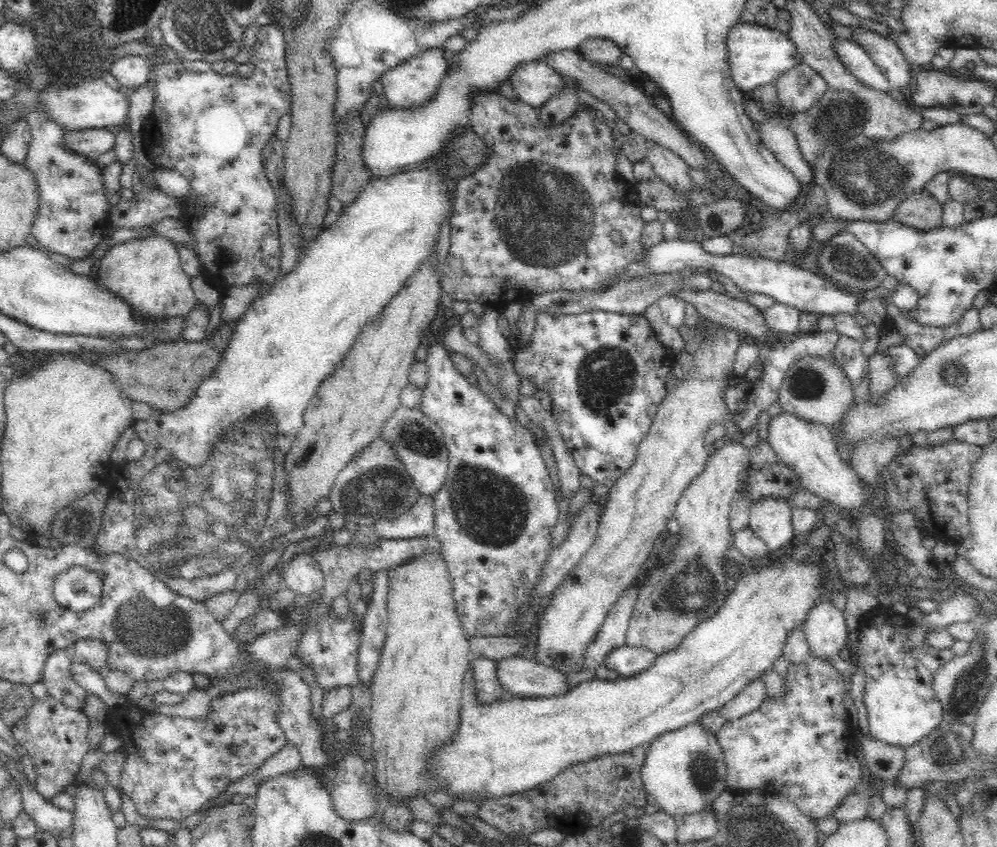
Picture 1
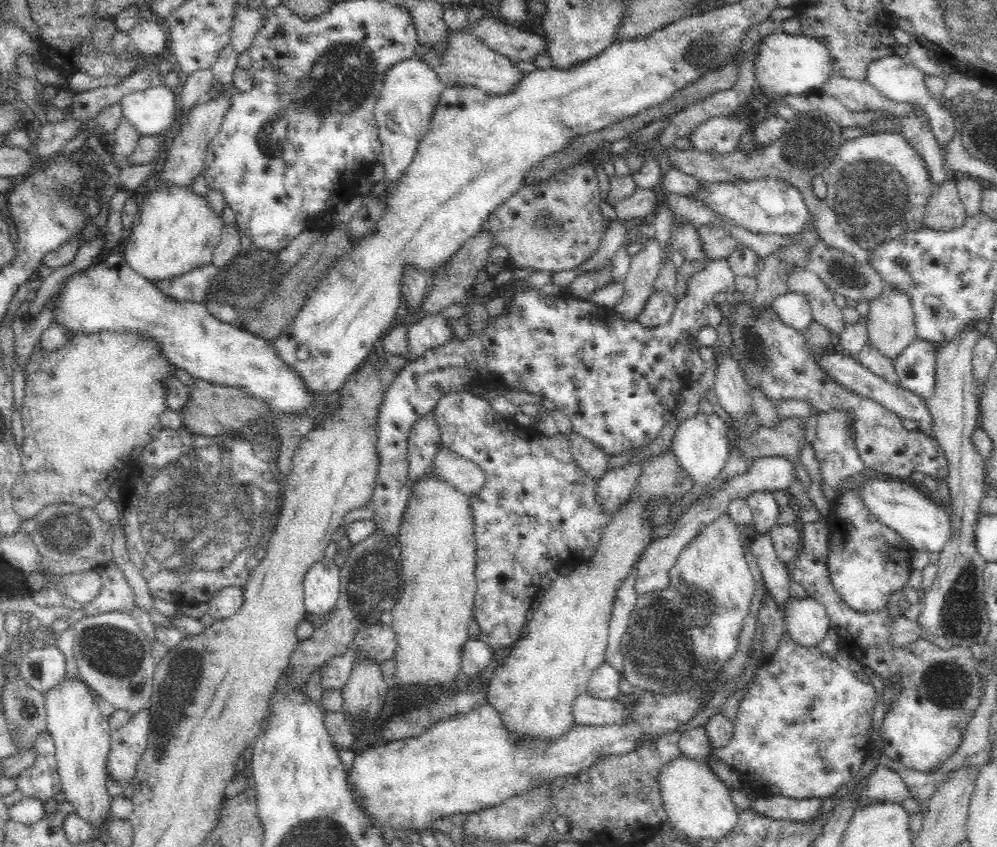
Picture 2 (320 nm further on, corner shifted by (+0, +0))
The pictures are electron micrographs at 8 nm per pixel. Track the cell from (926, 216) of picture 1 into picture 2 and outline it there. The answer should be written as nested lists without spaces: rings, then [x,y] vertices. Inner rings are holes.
[[[954,177],[942,183],[930,196],[925,206],[923,223],[936,231],[960,228],[968,218]]]

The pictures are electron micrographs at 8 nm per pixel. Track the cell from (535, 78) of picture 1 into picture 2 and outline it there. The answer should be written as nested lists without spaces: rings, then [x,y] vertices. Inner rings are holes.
[[[448,30],[448,40],[442,48],[430,48],[427,44],[418,44],[414,56],[420,57],[426,66],[436,72],[438,79],[446,86],[472,85],[488,94],[504,94],[520,82],[523,74],[514,61],[507,56],[494,52],[480,42],[476,36],[466,30]]]

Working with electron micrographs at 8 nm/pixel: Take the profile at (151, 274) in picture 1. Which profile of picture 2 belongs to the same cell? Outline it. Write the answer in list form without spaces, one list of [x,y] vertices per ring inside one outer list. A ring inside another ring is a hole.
[[[158,183],[144,197],[136,222],[125,235],[119,251],[136,272],[150,282],[158,282],[210,264],[224,225],[222,214],[216,214],[206,196],[196,194],[191,184]]]

